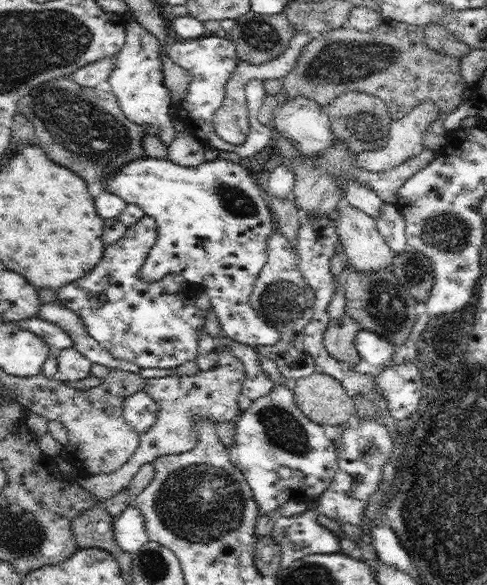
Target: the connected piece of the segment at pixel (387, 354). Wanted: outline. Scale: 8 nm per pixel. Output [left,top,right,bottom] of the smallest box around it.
[355,329,395,365]

